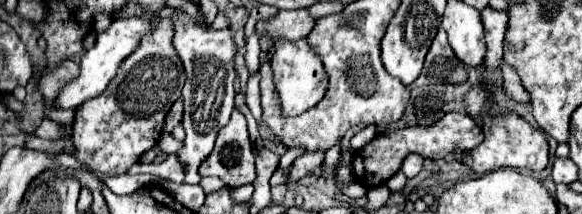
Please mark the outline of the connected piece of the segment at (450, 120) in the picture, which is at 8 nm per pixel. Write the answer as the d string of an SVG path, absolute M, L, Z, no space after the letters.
M446 113L438 123L428 125L428 127L402 127L402 129L394 129L390 133L384 135L376 135L370 143L366 143L362 147L362 151L358 151L354 155L354 159L358 159L362 155L362 163L364 163L364 173L366 173L366 185L370 187L378 187L384 185L384 181L388 181L402 165L402 161L410 155L410 153L418 153L424 159L442 159L446 155L452 153L452 149L458 145L462 149L474 149L476 145L480 145L484 139L482 129L476 125L476 121L464 113Z

